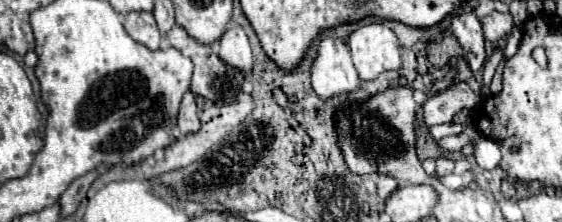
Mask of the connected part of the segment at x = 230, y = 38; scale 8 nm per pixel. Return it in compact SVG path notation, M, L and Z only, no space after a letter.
M231 25L219 41L219 59L229 67L235 67L241 73L251 73L253 69L253 55L249 47L249 39L239 25Z

